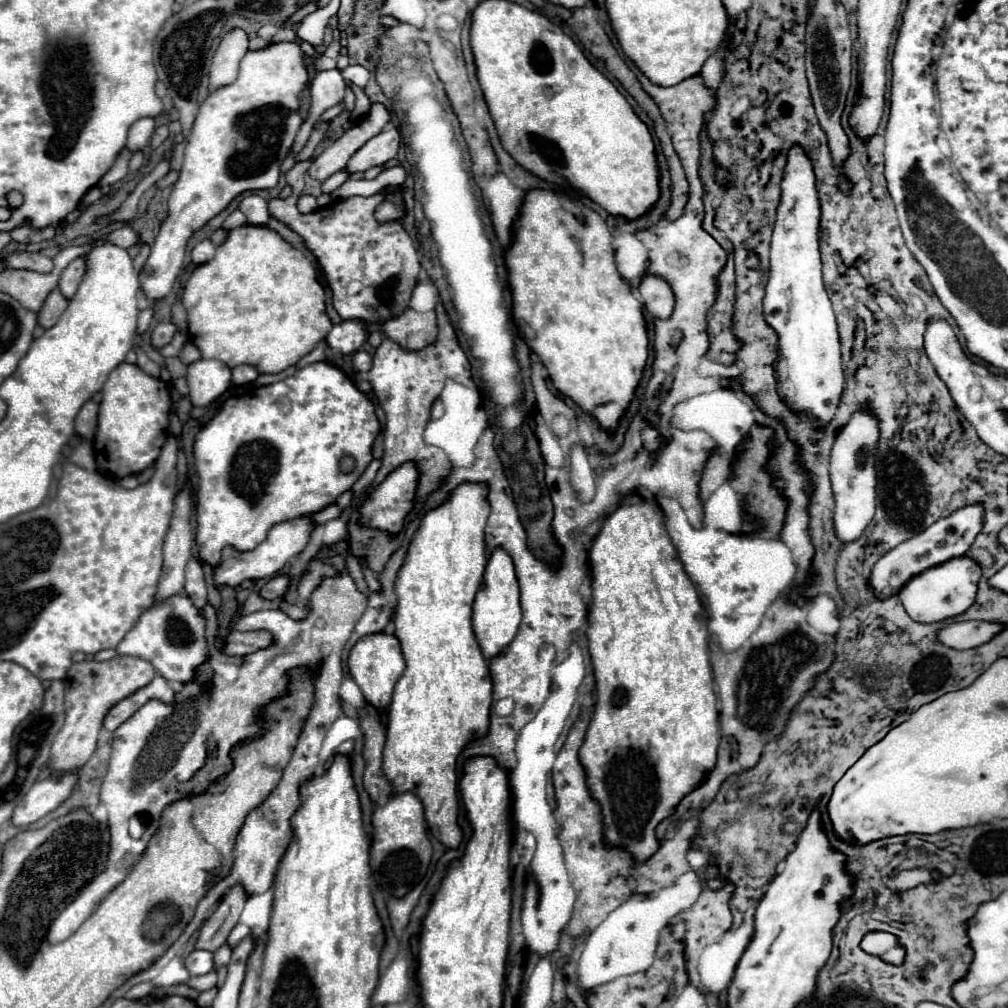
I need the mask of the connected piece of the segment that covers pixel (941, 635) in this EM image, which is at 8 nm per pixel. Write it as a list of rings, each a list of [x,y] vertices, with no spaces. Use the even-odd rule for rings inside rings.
[[[968,620],[968,622],[952,622],[952,624],[944,626],[942,630],[938,630],[936,638],[944,646],[950,646],[956,650],[968,650],[968,648],[976,648],[976,646],[988,642],[1000,630],[1002,630],[1000,624]]]

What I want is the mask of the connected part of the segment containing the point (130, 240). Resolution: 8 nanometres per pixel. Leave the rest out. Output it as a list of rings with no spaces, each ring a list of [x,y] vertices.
[[[122,226],[122,228],[118,228],[118,230],[110,232],[110,234],[106,234],[104,238],[100,238],[100,242],[106,242],[106,240],[110,240],[112,244],[118,244],[118,246],[122,246],[122,248],[130,248],[132,244],[138,242],[138,234],[136,234],[134,228],[130,228],[130,226]]]

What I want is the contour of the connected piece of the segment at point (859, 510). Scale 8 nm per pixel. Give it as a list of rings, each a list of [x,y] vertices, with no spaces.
[[[854,412],[850,422],[838,432],[830,454],[830,480],[836,498],[834,508],[834,530],[840,542],[858,540],[870,520],[874,518],[876,504],[876,474],[874,474],[874,454],[878,444],[878,420],[868,412]]]

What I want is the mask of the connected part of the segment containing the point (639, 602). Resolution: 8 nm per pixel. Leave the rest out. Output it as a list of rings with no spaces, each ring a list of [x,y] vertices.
[[[642,500],[638,504],[620,504],[602,524],[600,532],[596,534],[592,546],[590,546],[590,588],[592,588],[592,602],[588,606],[588,650],[592,658],[594,678],[596,678],[596,704],[594,704],[594,716],[590,720],[590,726],[584,736],[584,744],[580,748],[580,762],[588,776],[588,788],[592,796],[602,804],[604,812],[604,838],[606,844],[624,846],[636,860],[648,860],[658,850],[658,840],[654,836],[654,828],[660,820],[670,816],[678,802],[694,790],[704,776],[714,768],[716,764],[716,750],[720,742],[720,730],[718,730],[718,710],[716,710],[716,694],[714,694],[714,676],[708,656],[708,626],[706,626],[706,614],[698,596],[698,590],[694,588],[692,580],[686,576],[682,562],[678,560],[678,552],[668,536],[668,530],[664,526],[664,514],[658,510],[658,506],[652,500]]]

